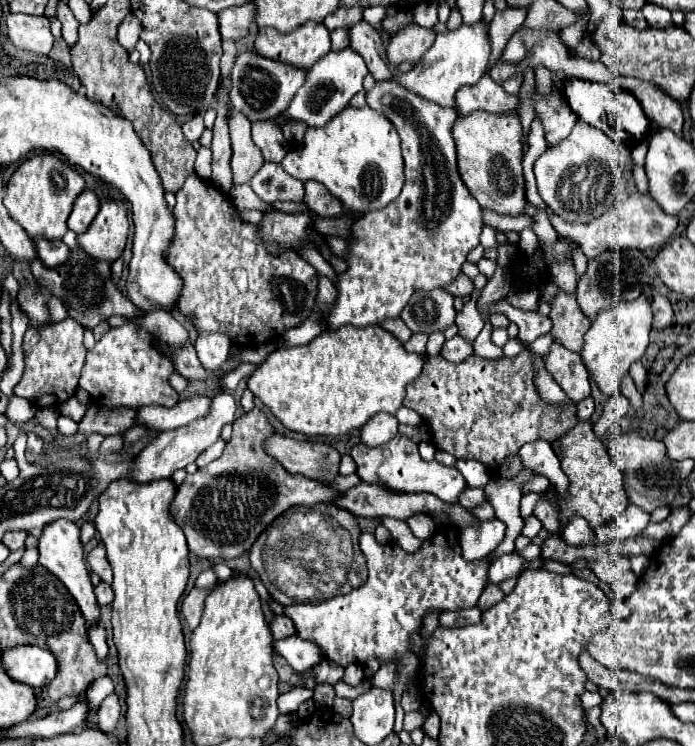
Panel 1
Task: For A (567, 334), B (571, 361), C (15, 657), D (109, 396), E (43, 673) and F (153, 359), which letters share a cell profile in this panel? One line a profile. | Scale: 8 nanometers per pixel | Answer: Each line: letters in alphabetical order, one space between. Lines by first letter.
A
B
C E
D F

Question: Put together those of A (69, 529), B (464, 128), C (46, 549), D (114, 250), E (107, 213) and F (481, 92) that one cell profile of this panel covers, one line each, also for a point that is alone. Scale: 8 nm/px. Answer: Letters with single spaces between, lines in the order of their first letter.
A C
B
D E
F

